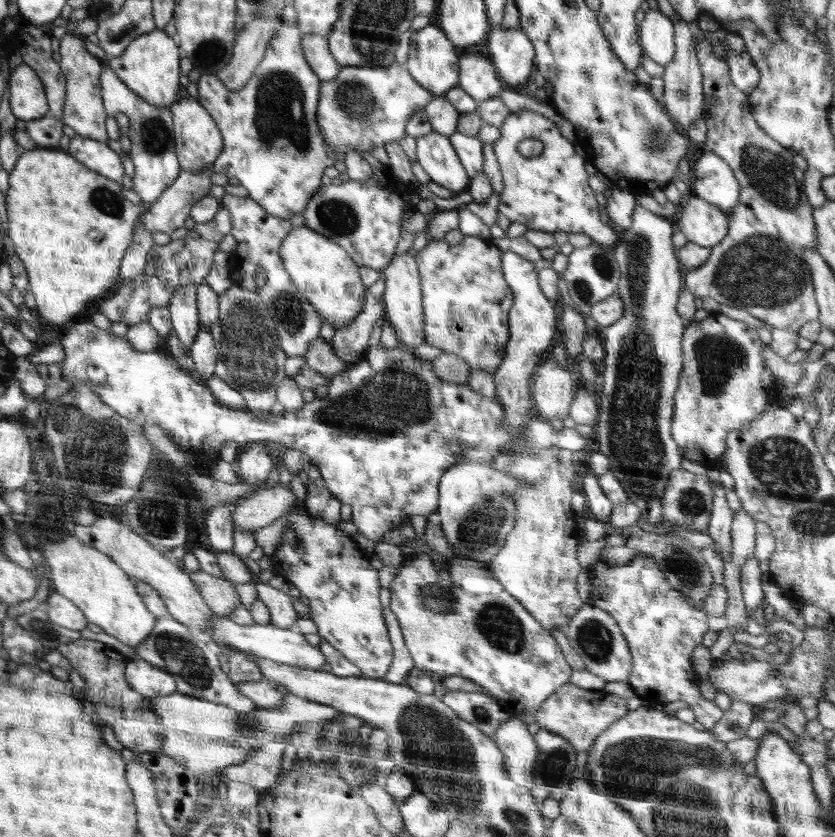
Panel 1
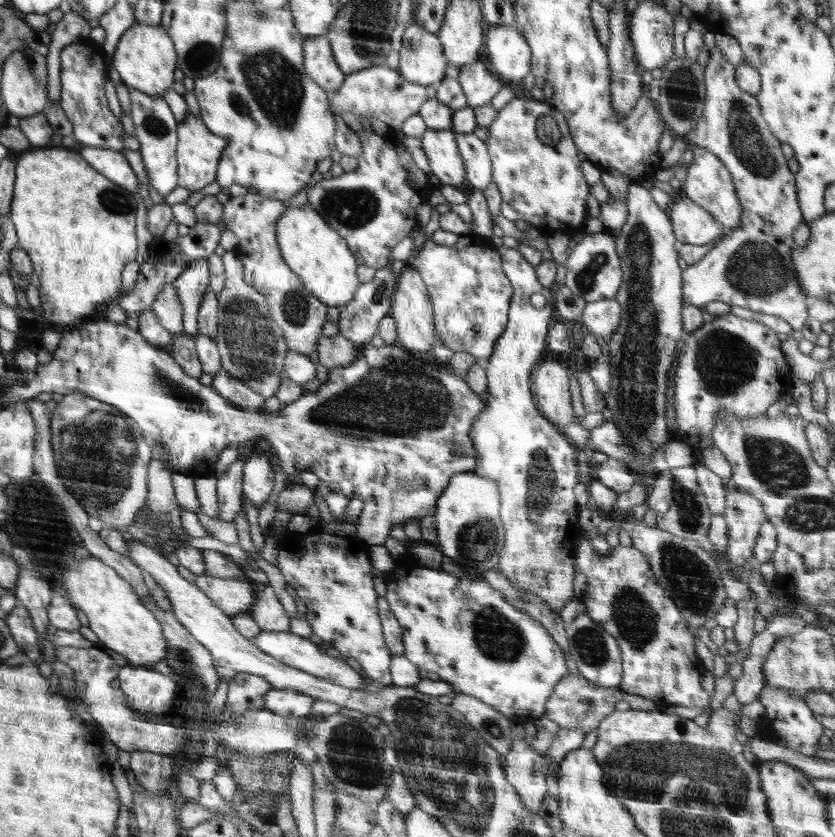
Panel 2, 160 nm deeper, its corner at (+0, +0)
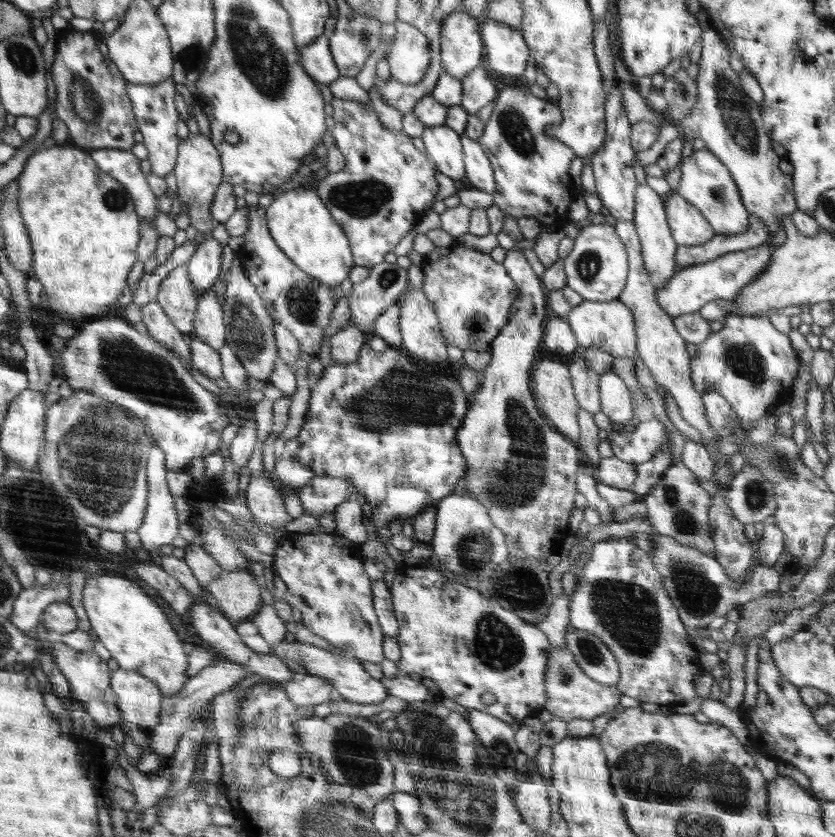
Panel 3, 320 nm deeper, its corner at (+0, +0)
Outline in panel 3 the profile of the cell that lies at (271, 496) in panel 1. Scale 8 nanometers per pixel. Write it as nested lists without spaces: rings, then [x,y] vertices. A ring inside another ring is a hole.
[[[314,476],[306,486],[296,492],[306,514],[320,517],[348,499],[355,497],[352,482]]]

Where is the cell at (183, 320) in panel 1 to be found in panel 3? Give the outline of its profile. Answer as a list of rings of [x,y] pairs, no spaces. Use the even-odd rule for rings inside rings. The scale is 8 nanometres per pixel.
[[[210,236],[204,239],[187,260],[188,274],[198,293],[211,290],[218,281],[222,268],[222,249],[220,242]]]

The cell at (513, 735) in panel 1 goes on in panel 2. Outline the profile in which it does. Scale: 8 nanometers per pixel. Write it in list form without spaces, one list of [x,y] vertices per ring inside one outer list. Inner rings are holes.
[[[512,733],[511,749],[504,760],[508,782],[516,789],[524,806],[536,815],[548,795],[544,756],[532,750],[524,738],[518,739]]]

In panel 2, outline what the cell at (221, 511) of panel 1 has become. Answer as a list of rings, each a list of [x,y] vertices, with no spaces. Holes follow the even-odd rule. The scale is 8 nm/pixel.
[[[237,460],[228,466],[228,470],[217,478],[217,501],[219,514],[214,519],[220,519],[223,523],[232,522],[236,513],[242,510],[241,499],[242,476],[245,460]]]

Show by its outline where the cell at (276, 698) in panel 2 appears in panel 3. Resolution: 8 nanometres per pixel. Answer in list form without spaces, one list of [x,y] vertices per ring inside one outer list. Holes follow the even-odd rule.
[[[306,673],[296,680],[288,681],[282,685],[288,698],[296,706],[316,706],[322,702],[330,701],[330,694],[334,687],[327,680]]]

